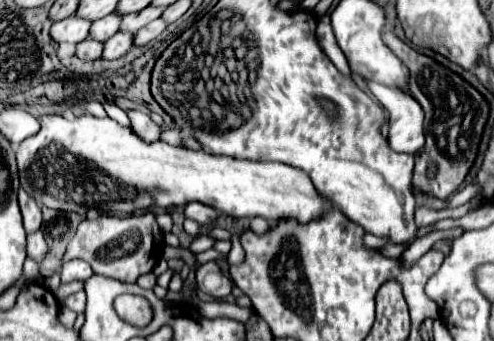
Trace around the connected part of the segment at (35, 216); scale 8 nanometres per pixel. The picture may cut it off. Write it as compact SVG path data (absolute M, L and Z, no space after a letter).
M19 192L19 206L21 206L21 214L23 214L23 226L27 230L27 234L37 232L41 226L41 208L35 204L35 200L31 200L31 196L27 196L27 192Z

